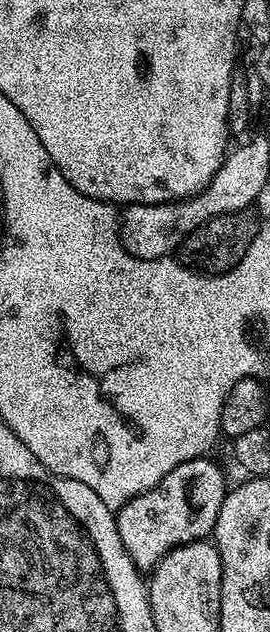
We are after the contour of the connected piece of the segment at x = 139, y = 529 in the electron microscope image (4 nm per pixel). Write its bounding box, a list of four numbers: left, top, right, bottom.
[116,456,227,570]

